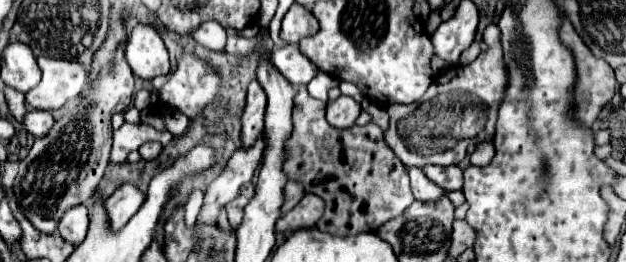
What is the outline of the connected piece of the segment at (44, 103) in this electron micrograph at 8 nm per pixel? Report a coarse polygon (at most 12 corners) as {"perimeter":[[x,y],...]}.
{"perimeter":[[39,58],[41,82],[25,94],[37,110],[59,110],[87,74],[67,60]]}

